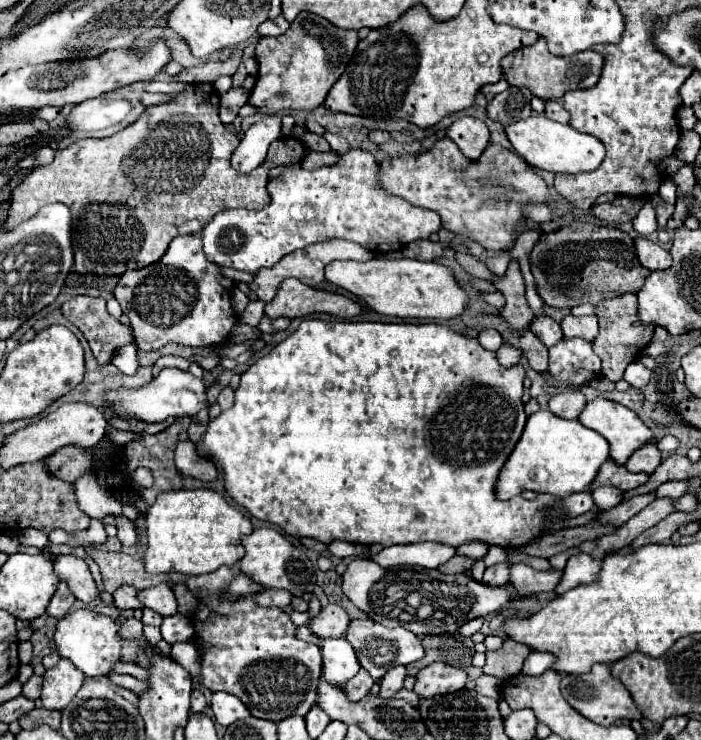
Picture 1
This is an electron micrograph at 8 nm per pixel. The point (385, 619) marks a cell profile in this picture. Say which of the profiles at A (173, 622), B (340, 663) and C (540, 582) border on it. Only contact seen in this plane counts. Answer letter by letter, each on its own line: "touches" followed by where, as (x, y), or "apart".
A: apart
B: apart
C: touches (514, 589)

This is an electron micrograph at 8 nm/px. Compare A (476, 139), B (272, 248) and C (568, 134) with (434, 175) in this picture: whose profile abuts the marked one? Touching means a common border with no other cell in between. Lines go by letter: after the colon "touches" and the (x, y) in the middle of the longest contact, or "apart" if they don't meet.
A: touches (463, 152)
B: touches (404, 199)
C: touches (525, 160)

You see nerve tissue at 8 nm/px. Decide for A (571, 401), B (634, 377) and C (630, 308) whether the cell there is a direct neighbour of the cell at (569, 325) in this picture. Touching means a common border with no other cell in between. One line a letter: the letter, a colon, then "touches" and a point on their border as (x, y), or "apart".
A: apart
B: apart
C: touches (597, 327)

